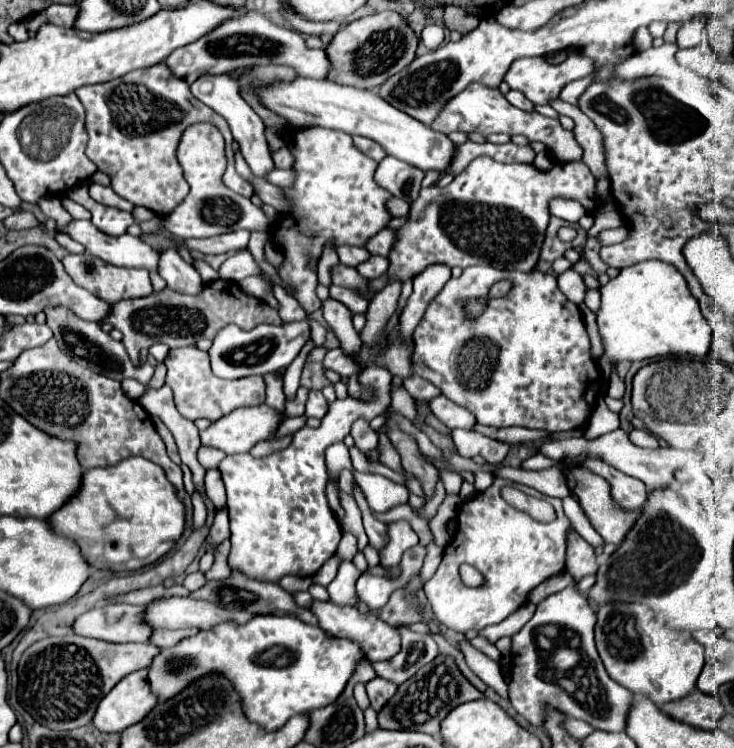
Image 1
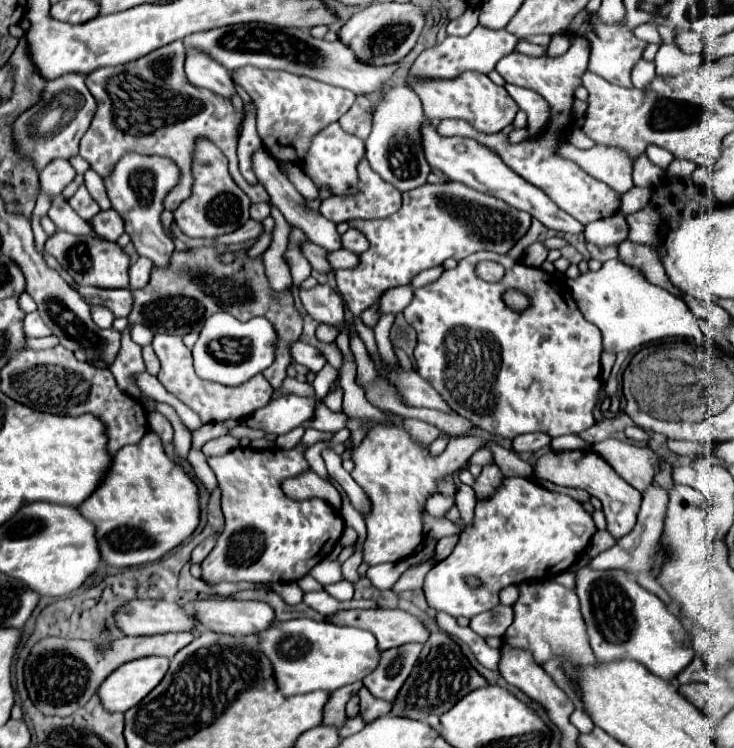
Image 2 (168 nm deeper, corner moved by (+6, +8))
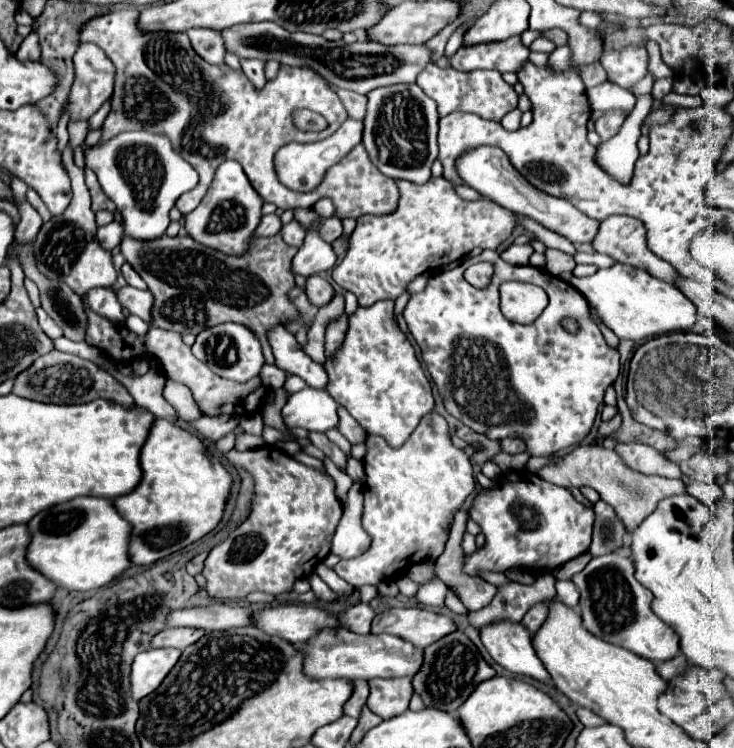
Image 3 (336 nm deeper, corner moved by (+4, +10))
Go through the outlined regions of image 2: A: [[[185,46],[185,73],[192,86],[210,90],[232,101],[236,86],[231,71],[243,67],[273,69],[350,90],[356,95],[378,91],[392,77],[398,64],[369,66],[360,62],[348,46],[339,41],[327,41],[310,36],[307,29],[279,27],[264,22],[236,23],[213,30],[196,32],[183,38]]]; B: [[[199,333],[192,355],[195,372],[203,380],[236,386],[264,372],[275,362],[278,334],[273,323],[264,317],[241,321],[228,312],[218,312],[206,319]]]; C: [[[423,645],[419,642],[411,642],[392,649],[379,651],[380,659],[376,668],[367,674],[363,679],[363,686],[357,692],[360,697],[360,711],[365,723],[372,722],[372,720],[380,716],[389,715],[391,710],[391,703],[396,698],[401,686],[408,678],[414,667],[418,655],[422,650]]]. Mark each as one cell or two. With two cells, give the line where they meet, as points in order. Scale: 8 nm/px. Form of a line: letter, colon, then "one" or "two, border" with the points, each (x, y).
A: two, border (186, 52), (196, 49), (199, 52), (205, 53), (230, 71)
B: one
C: two, border (363, 685), (377, 697), (382, 697), (390, 703)

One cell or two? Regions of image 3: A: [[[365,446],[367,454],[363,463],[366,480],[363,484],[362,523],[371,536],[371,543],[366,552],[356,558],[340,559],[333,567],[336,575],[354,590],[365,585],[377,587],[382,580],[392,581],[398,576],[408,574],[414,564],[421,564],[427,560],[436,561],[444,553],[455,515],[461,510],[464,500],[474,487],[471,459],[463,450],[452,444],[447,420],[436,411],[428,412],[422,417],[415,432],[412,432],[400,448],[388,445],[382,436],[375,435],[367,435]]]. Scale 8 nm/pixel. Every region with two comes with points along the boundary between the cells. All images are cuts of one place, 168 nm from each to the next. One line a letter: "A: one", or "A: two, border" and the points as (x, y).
A: one

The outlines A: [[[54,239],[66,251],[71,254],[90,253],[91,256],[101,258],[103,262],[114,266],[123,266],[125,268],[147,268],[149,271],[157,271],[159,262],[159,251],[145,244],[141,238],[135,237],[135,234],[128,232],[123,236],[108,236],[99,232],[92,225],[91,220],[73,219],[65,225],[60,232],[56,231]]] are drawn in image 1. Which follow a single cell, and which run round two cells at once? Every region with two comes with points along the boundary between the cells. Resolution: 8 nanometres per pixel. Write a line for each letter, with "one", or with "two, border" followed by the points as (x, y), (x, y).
A: two, border (60, 231), (75, 239), (87, 252)

